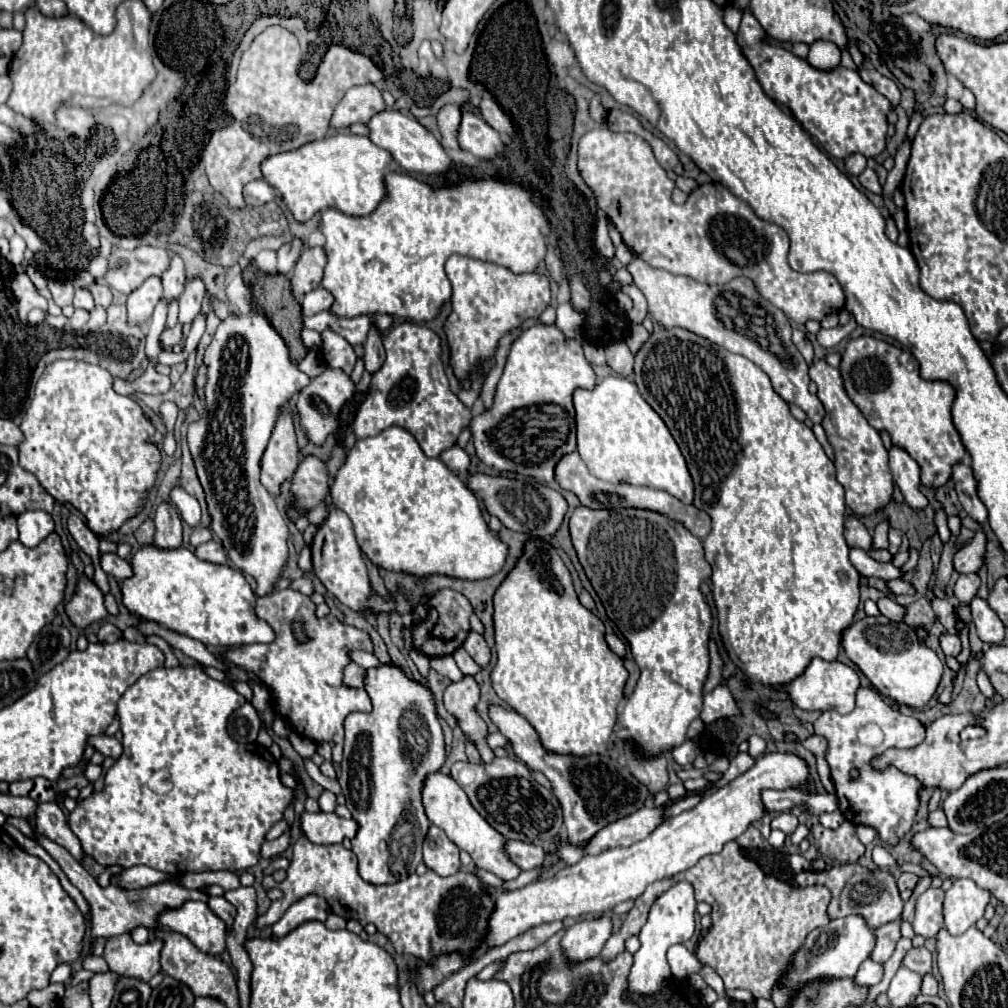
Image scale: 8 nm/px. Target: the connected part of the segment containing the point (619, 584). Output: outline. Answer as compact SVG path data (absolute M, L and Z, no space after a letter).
M578 506L570 516L570 536L580 558L580 564L600 596L606 614L622 636L630 642L632 656L640 666L640 678L618 716L620 740L634 740L642 752L656 756L662 750L674 748L686 740L686 730L702 710L702 688L710 670L708 640L712 630L712 612L700 592L700 584L710 578L712 570L704 558L702 542L674 518L654 510L622 508L622 510L592 510Z

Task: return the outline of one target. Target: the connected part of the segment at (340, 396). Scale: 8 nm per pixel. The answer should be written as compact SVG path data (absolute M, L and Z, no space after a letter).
M326 368L320 376L312 378L306 388L300 390L300 398L298 398L296 408L298 408L298 414L300 414L302 428L314 444L322 444L324 438L338 428L338 416L336 414L340 412L342 404L352 394L354 394L354 382L352 382L350 374L346 374L344 370L334 370L334 368Z

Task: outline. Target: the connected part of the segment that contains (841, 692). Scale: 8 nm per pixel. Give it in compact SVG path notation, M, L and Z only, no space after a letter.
M814 658L810 662L810 666L798 678L794 678L788 684L770 686L770 688L786 692L790 696L792 704L802 710L836 710L840 714L848 714L854 710L854 696L856 696L858 686L860 686L858 674L850 666L836 662L836 660L826 662L822 658Z

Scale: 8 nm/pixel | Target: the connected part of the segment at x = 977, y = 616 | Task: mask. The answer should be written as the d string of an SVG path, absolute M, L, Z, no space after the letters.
M974 596L970 602L970 608L972 608L972 622L982 642L1000 644L1004 638L1004 624L998 618L998 614L994 612L994 608L986 602L986 598Z

